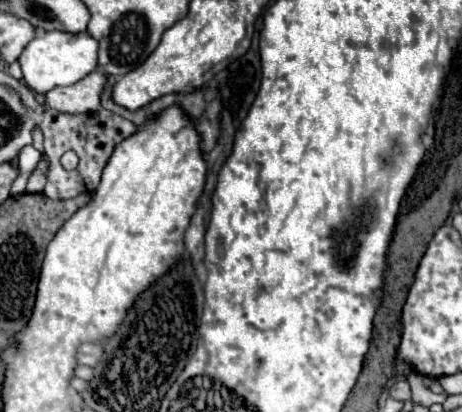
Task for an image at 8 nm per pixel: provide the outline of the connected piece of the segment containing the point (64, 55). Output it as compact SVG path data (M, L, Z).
M39 31L23 49L19 63L25 85L37 95L45 95L53 87L77 83L97 67L97 41L87 33L69 35L65 31Z

